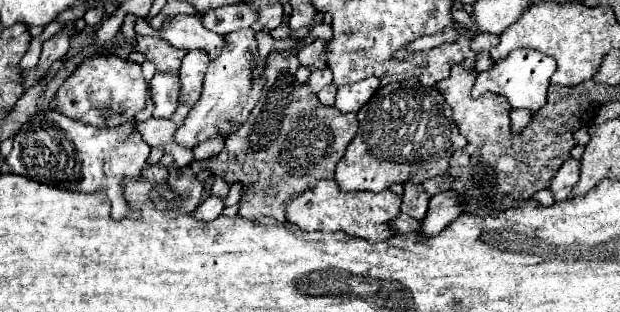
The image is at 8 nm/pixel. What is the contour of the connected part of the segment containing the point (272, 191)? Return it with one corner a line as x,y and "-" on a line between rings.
273,50
267,58
265,74
261,74
263,92
247,122
239,124
227,136
217,156
195,160
191,168
195,174
211,168
215,176
225,178
229,184
239,180
245,190
239,216
247,220
271,216
285,222
285,202
289,196
313,188
323,178
331,180
335,176
337,162
357,134
357,114
341,114
335,106
323,106
305,84
299,84
295,70
301,64
293,52

